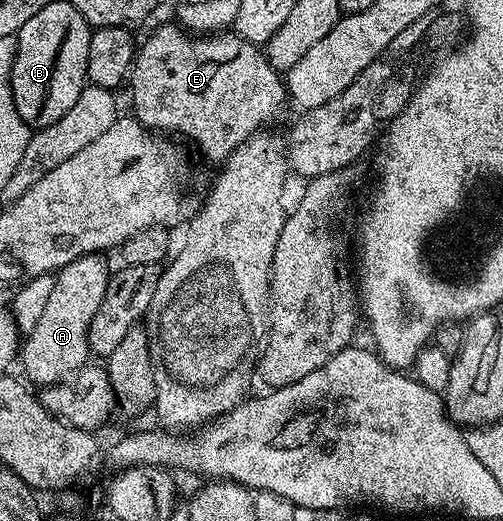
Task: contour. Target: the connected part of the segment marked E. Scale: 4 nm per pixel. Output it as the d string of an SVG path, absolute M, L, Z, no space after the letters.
M179 25L160 26L145 42L139 43L136 52L136 61L132 64L132 73L130 75L130 86L132 82L132 110L131 113L140 121L143 126L147 126L153 132L159 132L164 136L176 136L172 134L181 134L184 138L189 138L210 161L215 164L223 163L224 159L230 157L234 151L242 145L251 134L261 133L264 126L286 103L286 82L282 77L281 71L276 70L268 62L268 55L257 43L248 42L241 38L235 32L217 32L215 34L205 34L203 36L193 36L189 31L181 28Z

